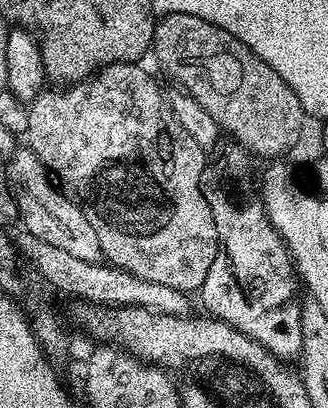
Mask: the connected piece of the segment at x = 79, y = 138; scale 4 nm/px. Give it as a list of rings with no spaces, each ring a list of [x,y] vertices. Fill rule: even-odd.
[[[111,63],[108,67],[103,67],[97,75],[91,76],[89,79],[83,79],[81,83],[76,83],[67,86],[65,89],[46,89],[41,95],[37,95],[28,107],[28,129],[24,136],[25,146],[32,149],[32,153],[36,153],[36,157],[40,157],[40,161],[44,161],[44,165],[49,169],[51,176],[60,184],[61,190],[65,191],[66,196],[74,200],[78,207],[84,213],[84,217],[88,217],[92,229],[96,229],[96,237],[100,237],[100,249],[103,256],[115,267],[120,267],[124,270],[130,271],[136,277],[140,277],[144,281],[156,281],[156,285],[168,285],[168,289],[176,289],[177,291],[184,291],[187,293],[197,292],[204,285],[204,281],[208,277],[208,269],[216,266],[220,248],[218,245],[218,230],[216,229],[216,221],[212,221],[212,209],[208,205],[208,201],[202,192],[202,175],[206,172],[208,166],[207,152],[200,146],[196,145],[196,141],[192,141],[192,137],[188,137],[188,133],[184,133],[184,129],[180,125],[180,121],[176,121],[176,117],[172,113],[167,96],[162,96],[162,91],[158,88],[158,83],[149,75],[148,72],[142,68],[138,63]]]

